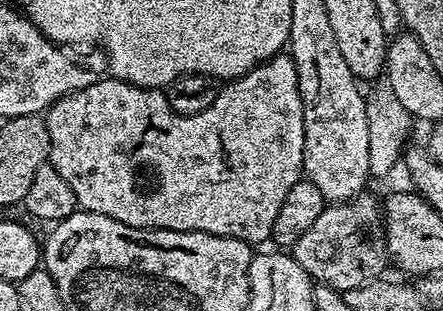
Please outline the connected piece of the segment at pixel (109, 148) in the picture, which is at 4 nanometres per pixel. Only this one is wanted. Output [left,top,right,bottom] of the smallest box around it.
[43,53,303,244]

